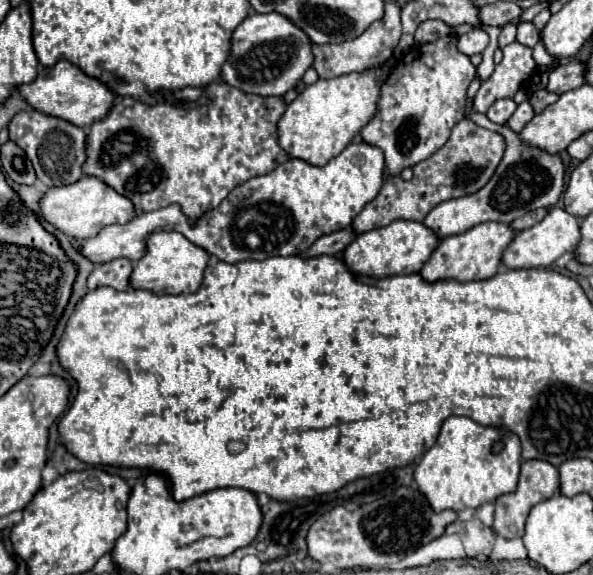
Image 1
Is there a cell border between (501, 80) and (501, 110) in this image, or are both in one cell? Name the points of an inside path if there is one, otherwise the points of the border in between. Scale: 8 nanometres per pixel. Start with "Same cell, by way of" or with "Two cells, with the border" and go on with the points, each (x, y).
Two cells, with the border (486, 114), (488, 112), (488, 109), (497, 100), (513, 98)

